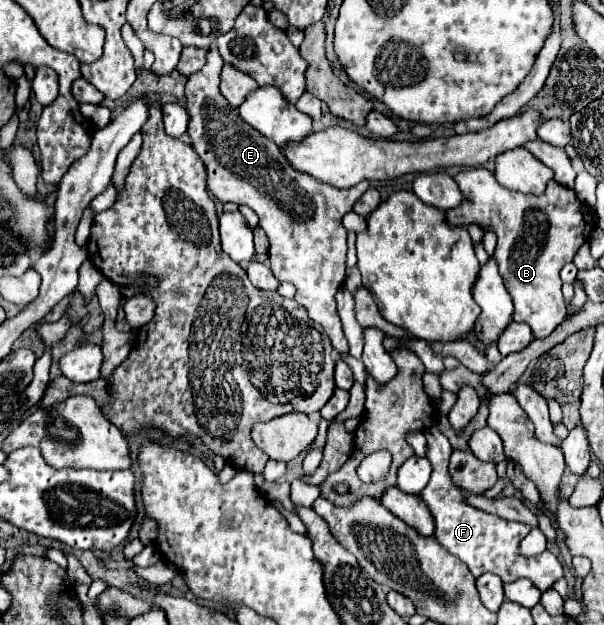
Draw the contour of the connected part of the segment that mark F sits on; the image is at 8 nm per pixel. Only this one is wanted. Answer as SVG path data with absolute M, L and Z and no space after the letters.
M438 427L426 429L424 435L428 439L432 477L430 477L430 483L426 485L426 489L422 491L422 499L434 517L436 541L442 547L446 547L452 555L456 555L460 561L464 561L474 577L480 577L482 573L490 571L490 573L496 573L504 583L526 577L540 591L550 589L552 583L564 575L562 565L558 563L556 555L552 555L550 551L544 551L540 561L536 557L534 559L520 557L518 543L528 535L530 527L522 525L522 523L512 523L512 521L500 519L496 515L490 515L490 513L484 513L484 511L472 507L466 501L466 491L462 487L458 487L448 473L448 463L450 463L450 455L452 455L452 447L448 443L448 437Z

